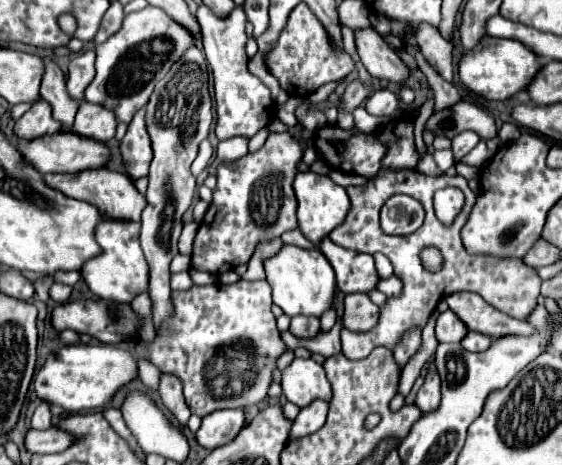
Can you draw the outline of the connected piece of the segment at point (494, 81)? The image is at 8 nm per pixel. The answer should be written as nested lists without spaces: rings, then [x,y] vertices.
[[[484,37],[472,51],[464,51],[460,57],[460,81],[470,91],[492,99],[492,101],[504,101],[516,95],[518,91],[524,91],[532,81],[534,75],[542,69],[542,61],[534,51],[530,51],[524,43],[518,43],[516,39],[494,39]]]

